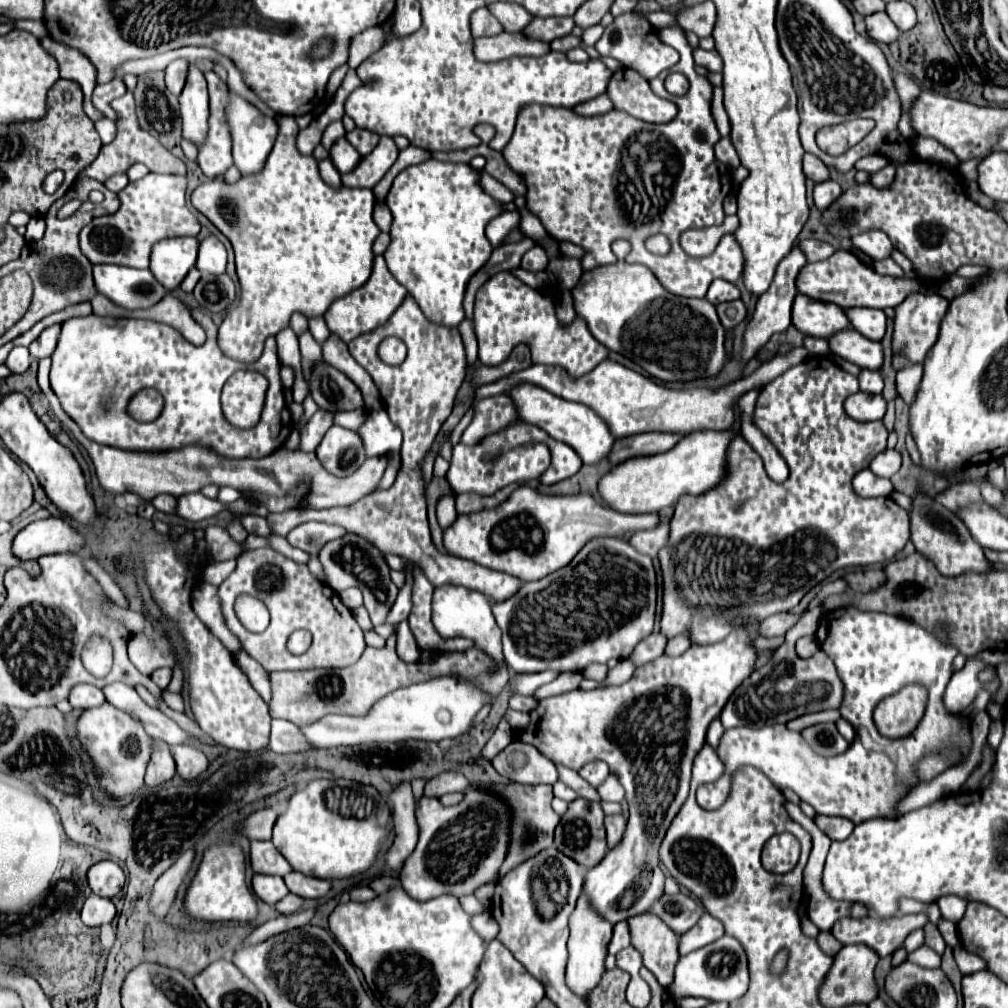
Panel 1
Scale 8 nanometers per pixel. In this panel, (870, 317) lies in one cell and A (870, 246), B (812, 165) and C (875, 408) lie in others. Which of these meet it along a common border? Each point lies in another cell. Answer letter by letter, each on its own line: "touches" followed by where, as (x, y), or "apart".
A: apart
B: apart
C: apart

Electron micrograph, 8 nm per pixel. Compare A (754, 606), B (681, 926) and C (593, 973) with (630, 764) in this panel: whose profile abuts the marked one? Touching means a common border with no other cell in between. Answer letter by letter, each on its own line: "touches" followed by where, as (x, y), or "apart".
A: touches (720, 639)
B: touches (656, 900)
C: touches (595, 910)

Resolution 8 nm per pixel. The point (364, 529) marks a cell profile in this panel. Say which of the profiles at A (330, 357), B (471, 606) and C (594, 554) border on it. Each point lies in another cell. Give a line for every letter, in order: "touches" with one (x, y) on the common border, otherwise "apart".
A: touches (367, 373)
B: touches (467, 589)
C: touches (508, 597)

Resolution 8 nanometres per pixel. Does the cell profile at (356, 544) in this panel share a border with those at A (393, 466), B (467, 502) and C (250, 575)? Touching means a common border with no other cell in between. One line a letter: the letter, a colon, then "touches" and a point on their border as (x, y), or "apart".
A: apart
B: apart
C: touches (331, 587)

